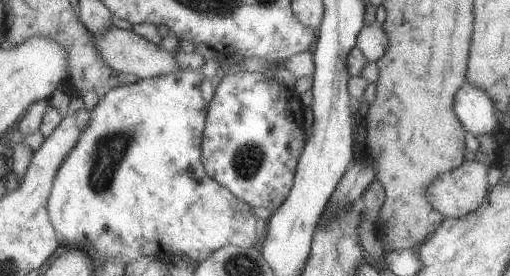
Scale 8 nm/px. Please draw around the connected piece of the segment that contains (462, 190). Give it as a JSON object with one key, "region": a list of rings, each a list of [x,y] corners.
{"region":[[[464,161],[426,187],[426,201],[444,218],[463,218],[482,203],[487,191],[488,166]]]}

